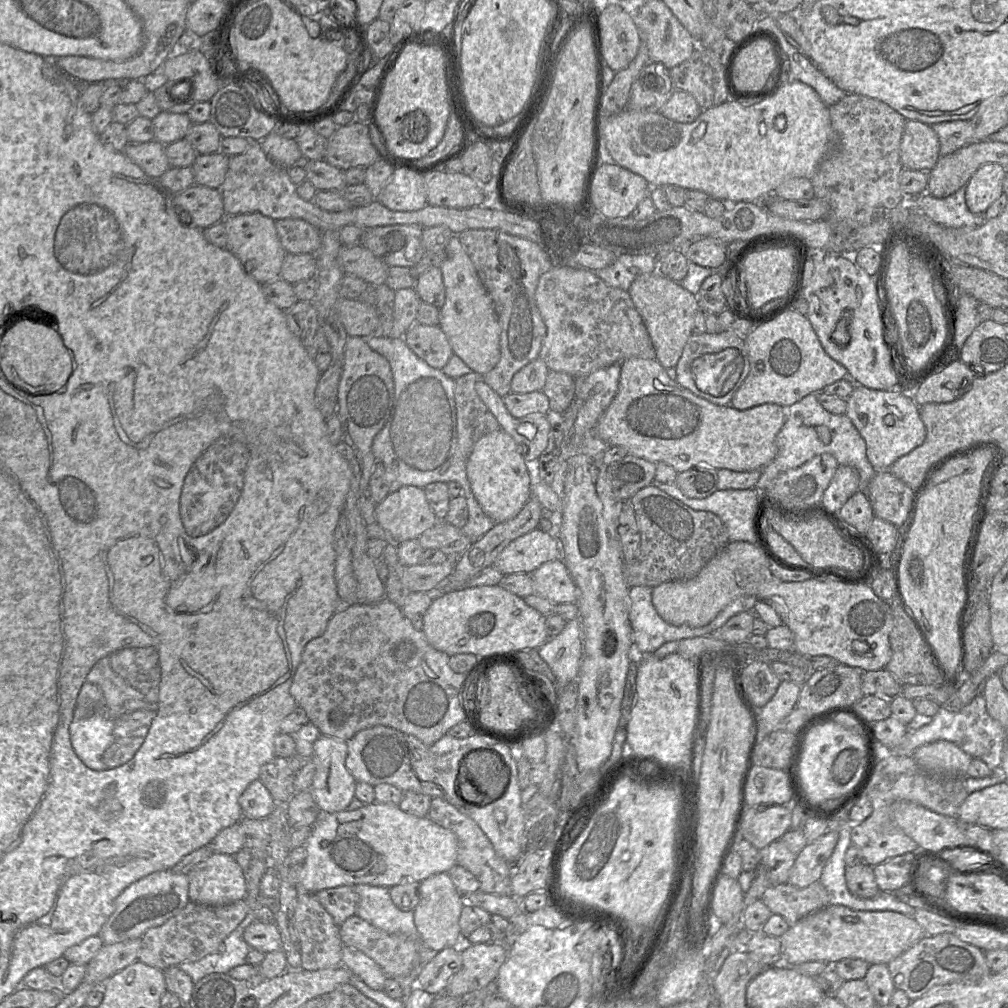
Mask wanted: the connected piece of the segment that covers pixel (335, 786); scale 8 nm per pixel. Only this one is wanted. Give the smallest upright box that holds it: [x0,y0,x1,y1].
[310,735,357,813]

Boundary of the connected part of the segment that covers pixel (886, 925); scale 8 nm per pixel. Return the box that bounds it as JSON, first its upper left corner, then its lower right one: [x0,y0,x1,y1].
[779,905,925,966]

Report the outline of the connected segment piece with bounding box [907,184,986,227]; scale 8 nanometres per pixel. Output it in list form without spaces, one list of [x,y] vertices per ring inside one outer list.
[[[967,184],[945,198],[937,198],[925,192],[907,199],[907,204],[918,209],[933,221],[947,227],[980,226],[985,221],[985,212],[972,213],[966,204]]]

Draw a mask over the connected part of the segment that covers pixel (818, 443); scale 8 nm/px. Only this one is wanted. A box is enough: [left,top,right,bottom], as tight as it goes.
[756,393,875,493]

